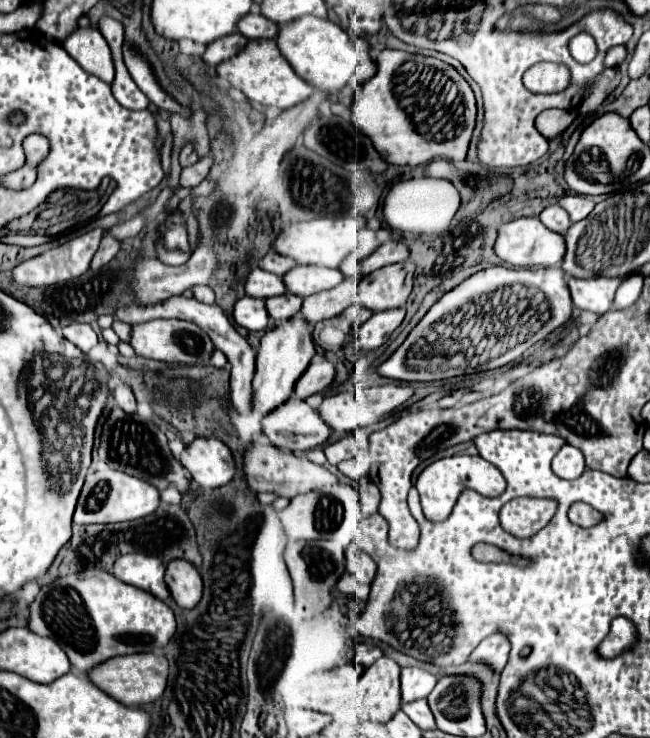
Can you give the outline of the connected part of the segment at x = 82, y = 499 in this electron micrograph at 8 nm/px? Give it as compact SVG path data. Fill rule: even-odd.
M104 469L104 471L96 471L92 475L86 475L86 483L82 487L82 493L78 497L78 505L74 511L74 523L78 525L88 525L88 523L118 523L118 521L132 521L132 519L140 519L146 517L150 513L154 513L154 509L160 505L160 493L156 487L152 487L146 481L140 481L132 475L126 475L122 471L112 471L112 469ZM98 481L106 481L110 491L106 495L106 499L102 501L102 505L94 511L92 509L92 485Z

